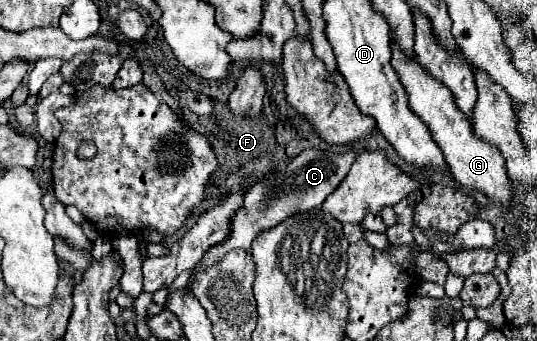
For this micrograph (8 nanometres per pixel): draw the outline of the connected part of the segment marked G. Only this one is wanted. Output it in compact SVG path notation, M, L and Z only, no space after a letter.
M391 35L391 45L393 45L391 47L391 51L393 51L391 65L393 65L401 85L407 91L409 107L429 127L431 137L443 151L445 163L449 165L453 179L457 179L463 187L483 191L487 197L509 207L511 191L509 191L507 169L505 169L505 161L503 161L501 153L493 145L483 143L483 139L475 137L471 121L467 121L467 117L463 117L463 111L455 105L455 99L451 97L451 91L441 81L435 81L435 77L431 77L431 73L423 73L423 69L419 69L419 61L415 61L415 55L403 53L403 49L399 49L393 35Z

